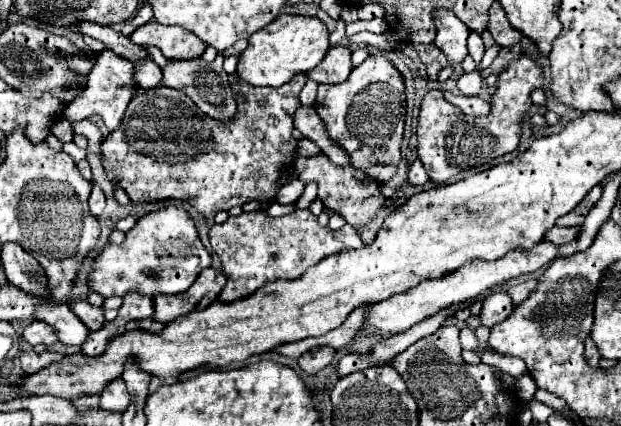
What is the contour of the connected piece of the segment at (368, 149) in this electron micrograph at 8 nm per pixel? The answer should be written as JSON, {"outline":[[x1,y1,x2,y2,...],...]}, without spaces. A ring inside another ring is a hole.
{"outline":[[368,57,340,85,320,85,314,109,324,121,328,137,348,153,352,167,362,169,378,183,386,183,396,175,402,159,400,143,404,137,406,95,402,75,386,57]]}

